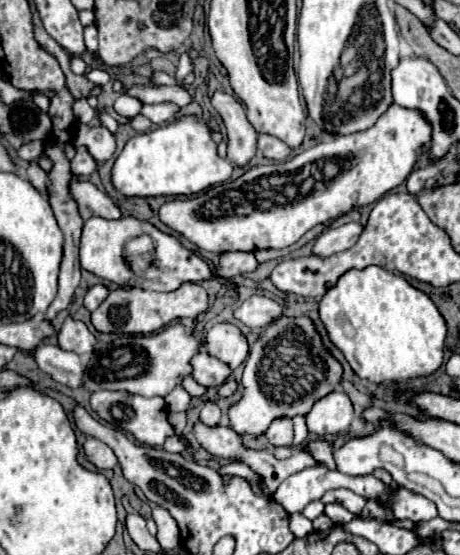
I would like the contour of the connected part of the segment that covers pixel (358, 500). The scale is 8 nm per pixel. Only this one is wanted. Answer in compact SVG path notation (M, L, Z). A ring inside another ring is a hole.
M339 488L339 490L329 490L329 492L325 492L323 494L323 504L329 504L329 502L339 502L339 504L343 504L349 512L353 512L353 514L361 514L361 510L363 510L363 506L365 506L365 498L363 496L357 496L355 492L351 492L351 490L345 490L345 488Z

